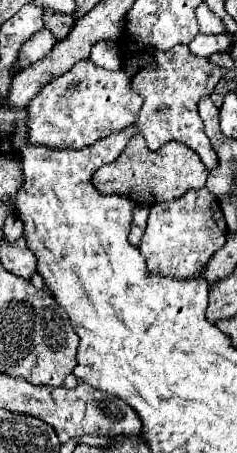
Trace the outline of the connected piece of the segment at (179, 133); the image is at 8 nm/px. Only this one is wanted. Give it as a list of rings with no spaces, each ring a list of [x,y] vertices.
[[[185,44],[175,46],[167,52],[149,48],[147,54],[153,56],[155,68],[151,64],[143,66],[131,80],[131,90],[139,92],[139,96],[143,98],[141,112],[133,126],[147,140],[149,150],[159,150],[165,142],[177,140],[193,148],[199,154],[201,162],[207,166],[207,170],[215,168],[217,156],[203,130],[203,120],[197,114],[197,102],[213,92],[215,84],[221,78],[221,68],[213,64],[209,58],[191,54],[191,50]]]

